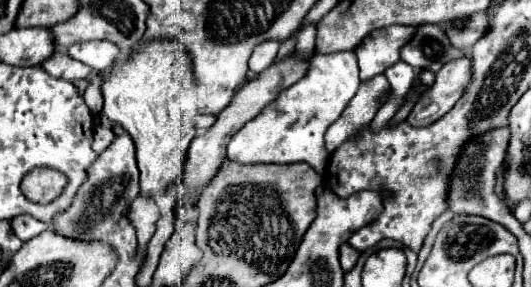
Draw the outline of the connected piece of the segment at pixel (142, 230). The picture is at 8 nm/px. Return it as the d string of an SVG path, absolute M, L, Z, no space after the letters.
M139 195L131 203L129 219L131 219L131 223L137 229L137 239L139 239L139 251L137 253L141 253L141 257L143 257L143 255L147 255L147 243L153 237L155 223L159 219L159 209L157 209L155 199L153 197L145 199L143 195Z

